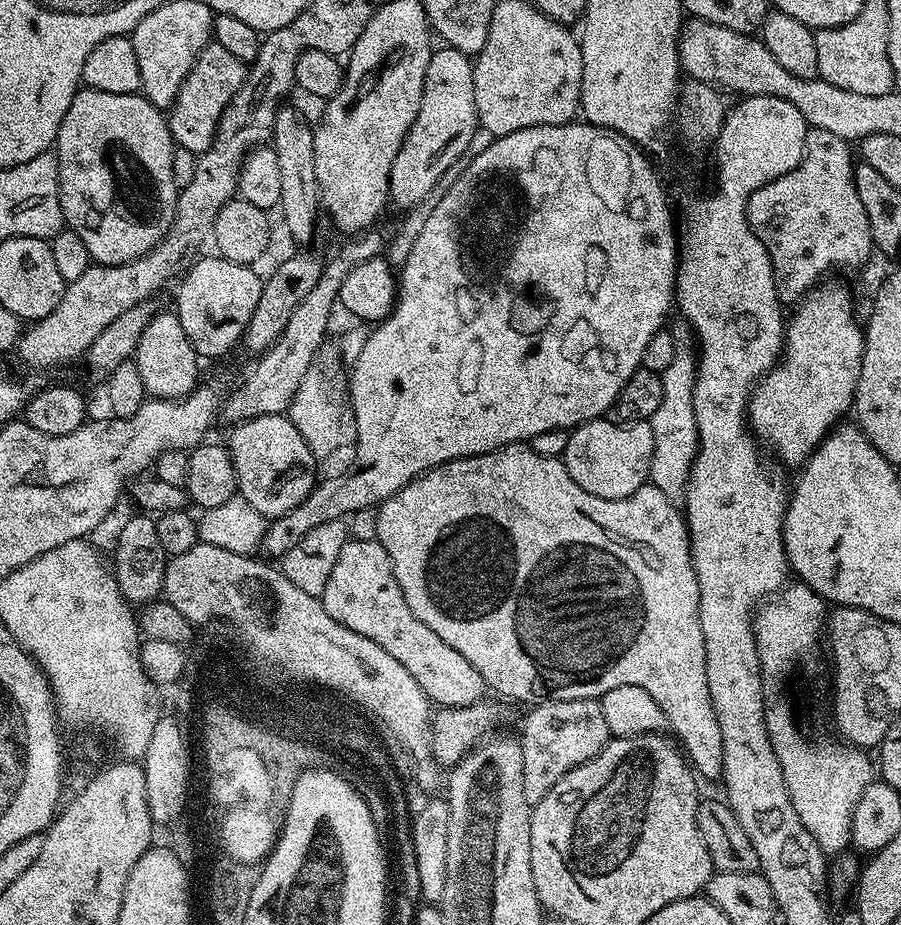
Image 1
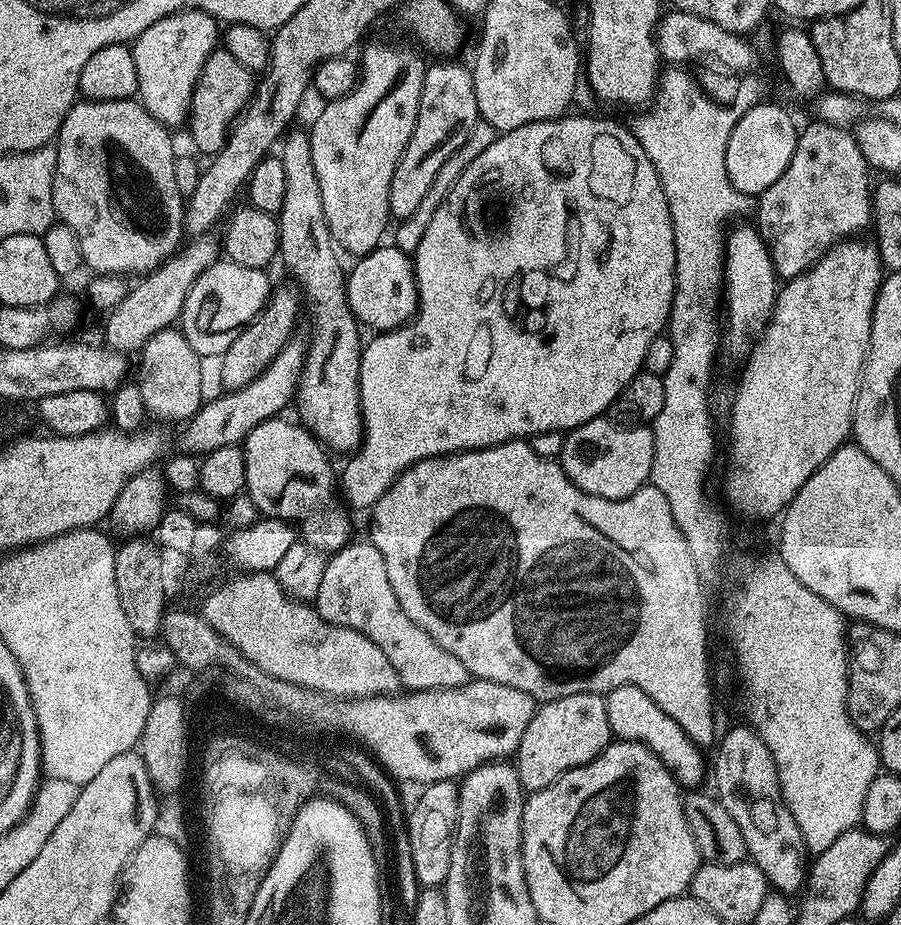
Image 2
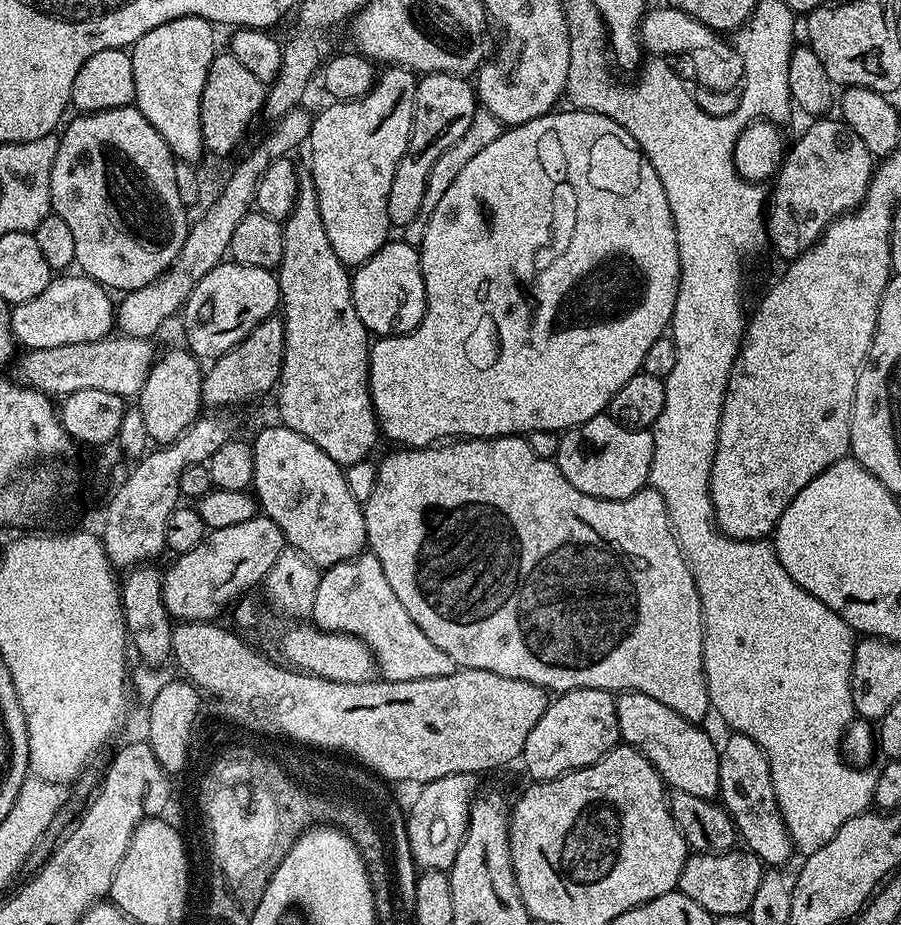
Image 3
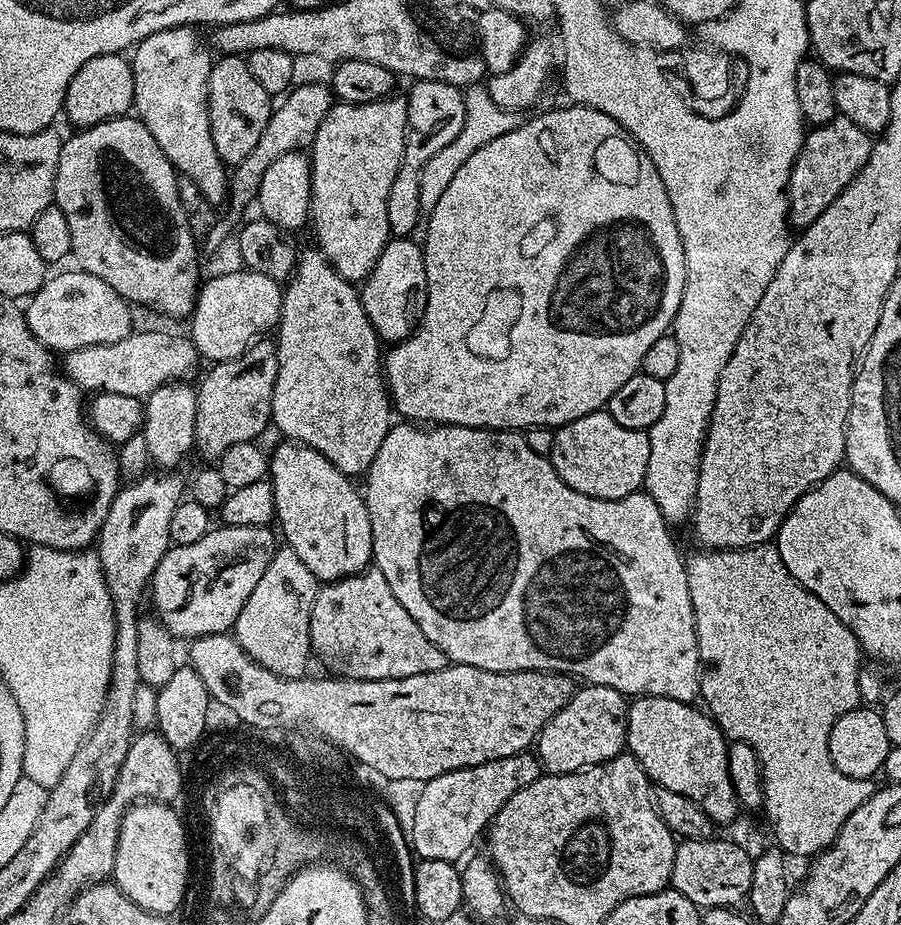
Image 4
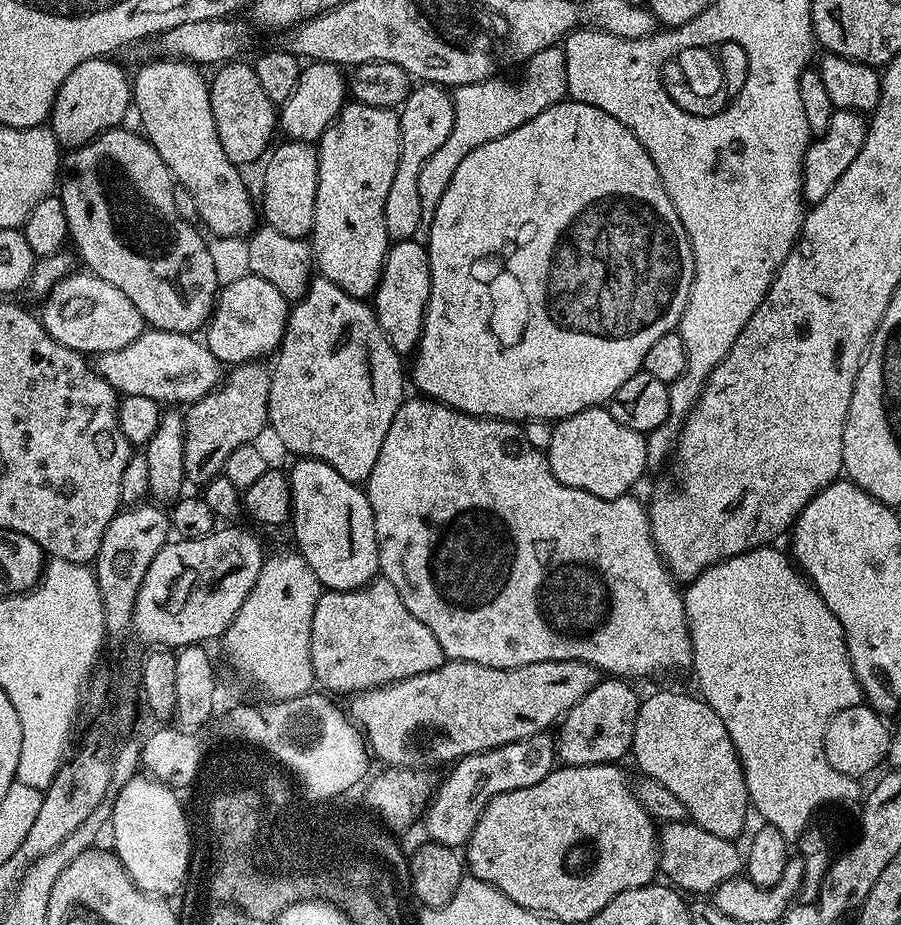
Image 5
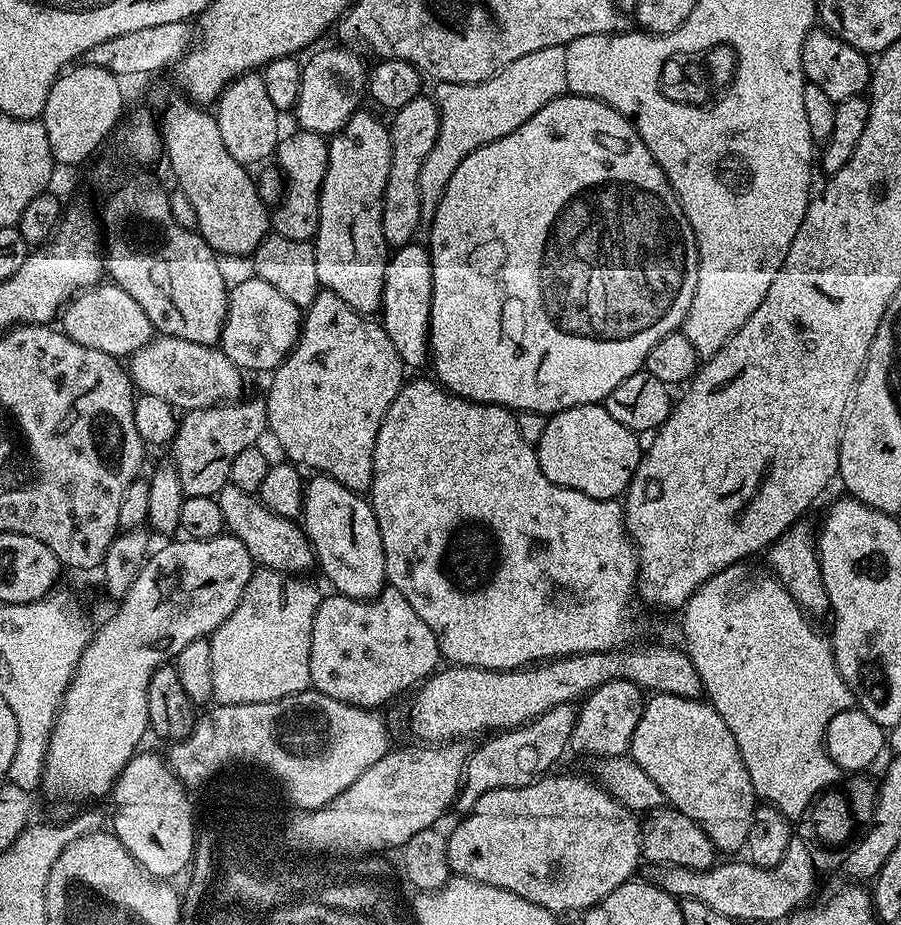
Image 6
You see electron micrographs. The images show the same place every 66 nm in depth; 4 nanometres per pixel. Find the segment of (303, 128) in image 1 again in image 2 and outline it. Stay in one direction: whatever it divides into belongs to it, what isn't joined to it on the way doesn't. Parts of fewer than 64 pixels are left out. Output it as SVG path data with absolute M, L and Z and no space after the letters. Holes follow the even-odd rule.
M289 131L279 145L278 155L282 162L282 170L286 173L286 198L282 198L282 210L278 214L280 225L278 256L281 261L284 259L289 274L293 276L289 277L295 281L302 293L307 315L309 312L316 319L312 324L312 337L307 337L306 340L308 353L304 356L304 369L300 375L300 384L296 387L294 408L300 411L299 423L307 428L325 449L333 453L336 451L351 454L364 443L364 415L360 409L362 328L348 305L346 272L345 269L340 269L340 260L336 257L338 248L328 229L326 210L322 210L322 186L318 186L318 174L314 174L314 154L310 150L308 132Z

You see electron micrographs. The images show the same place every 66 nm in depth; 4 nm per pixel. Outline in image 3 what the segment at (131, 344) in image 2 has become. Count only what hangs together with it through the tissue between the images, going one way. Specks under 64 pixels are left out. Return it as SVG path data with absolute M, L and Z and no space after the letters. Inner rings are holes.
M297 106L275 121L272 133L233 170L228 181L224 184L224 189L220 192L220 197L209 206L204 212L201 220L191 221L186 242L182 242L182 250L178 258L169 266L168 271L160 275L154 282L142 285L138 290L123 293L121 302L116 308L115 327L125 336L142 338L147 340L155 337L155 332L171 318L183 309L184 303L190 298L194 286L202 282L210 274L210 270L221 267L229 255L228 247L230 238L234 238L234 229L246 214L253 211L256 202L256 187L266 174L268 167L274 160L283 160L296 147L303 145L307 141L314 116L307 112L304 106Z

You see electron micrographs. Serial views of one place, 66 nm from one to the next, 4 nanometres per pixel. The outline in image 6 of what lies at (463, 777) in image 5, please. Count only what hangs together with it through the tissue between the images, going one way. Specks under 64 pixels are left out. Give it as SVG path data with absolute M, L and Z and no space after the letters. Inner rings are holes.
M575 703L571 704L559 704L558 706L554 706L550 709L549 712L546 714L542 714L537 720L531 721L527 724L524 724L520 728L514 728L511 730L504 730L501 731L499 734L492 734L487 737L488 740L485 742L485 744L480 744L475 749L474 747L471 749L468 763L464 765L464 779L460 785L460 793L458 795L458 804L459 807L464 807L464 810L471 810L475 804L476 800L478 798L482 798L482 794L484 792L489 792L490 790L498 790L499 788L517 788L518 786L530 786L535 780L539 780L541 776L551 773L553 771L552 768L555 766L556 763L559 762L560 759L564 756L564 751L569 751L571 742L572 742L572 731L574 730L574 726L576 725L576 714L577 714L578 708Z

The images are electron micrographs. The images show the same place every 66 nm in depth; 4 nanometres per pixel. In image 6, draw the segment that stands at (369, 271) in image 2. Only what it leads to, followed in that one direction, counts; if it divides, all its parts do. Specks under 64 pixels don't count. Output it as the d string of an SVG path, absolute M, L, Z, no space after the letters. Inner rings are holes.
M418 243L404 244L389 255L386 266L386 278L382 290L382 323L386 334L390 334L390 342L394 342L394 350L398 350L398 358L409 369L420 368L429 363L428 323L430 322L430 306L432 305L432 254L425 245Z

